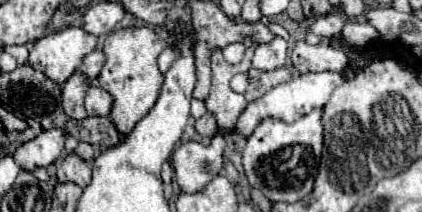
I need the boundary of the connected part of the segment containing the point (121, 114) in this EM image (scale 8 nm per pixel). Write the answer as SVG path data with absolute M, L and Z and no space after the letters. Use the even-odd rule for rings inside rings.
M131 27L131 29L113 31L103 45L105 65L97 81L99 81L99 87L103 87L113 97L109 119L113 121L115 129L121 135L129 135L135 123L151 111L151 107L155 105L159 97L163 75L157 69L157 57L163 49L165 49L165 41L153 29L147 29L147 27L141 27L141 29Z

